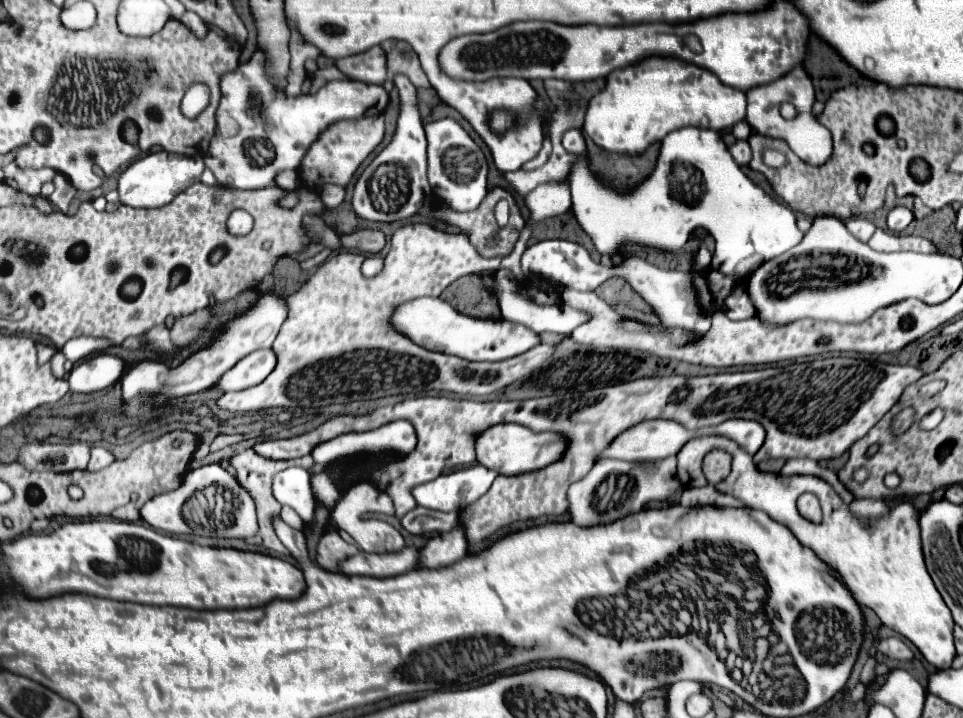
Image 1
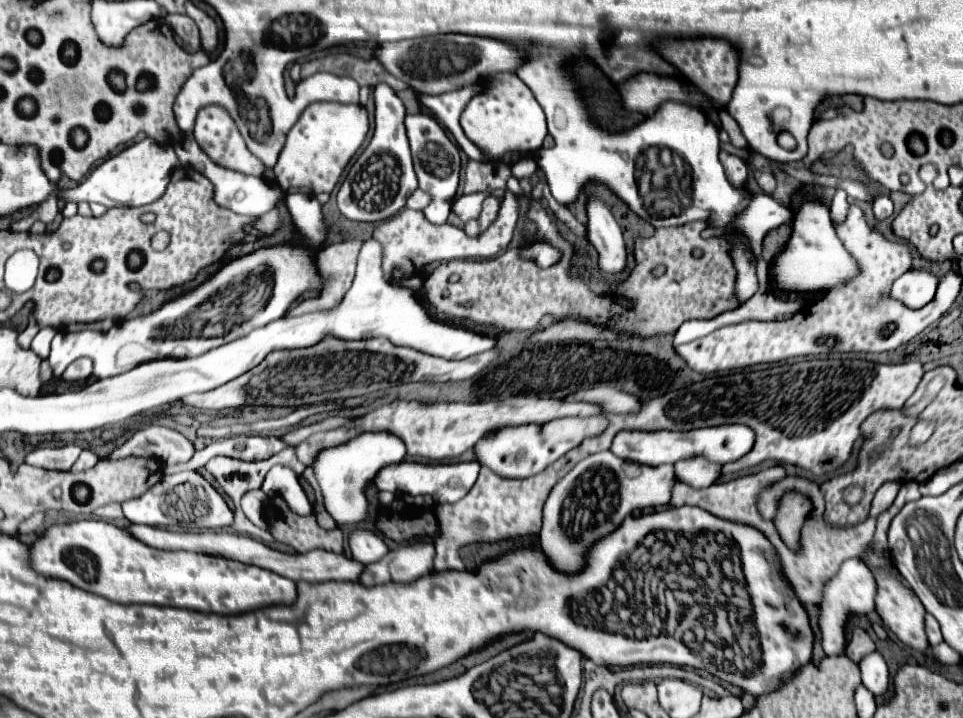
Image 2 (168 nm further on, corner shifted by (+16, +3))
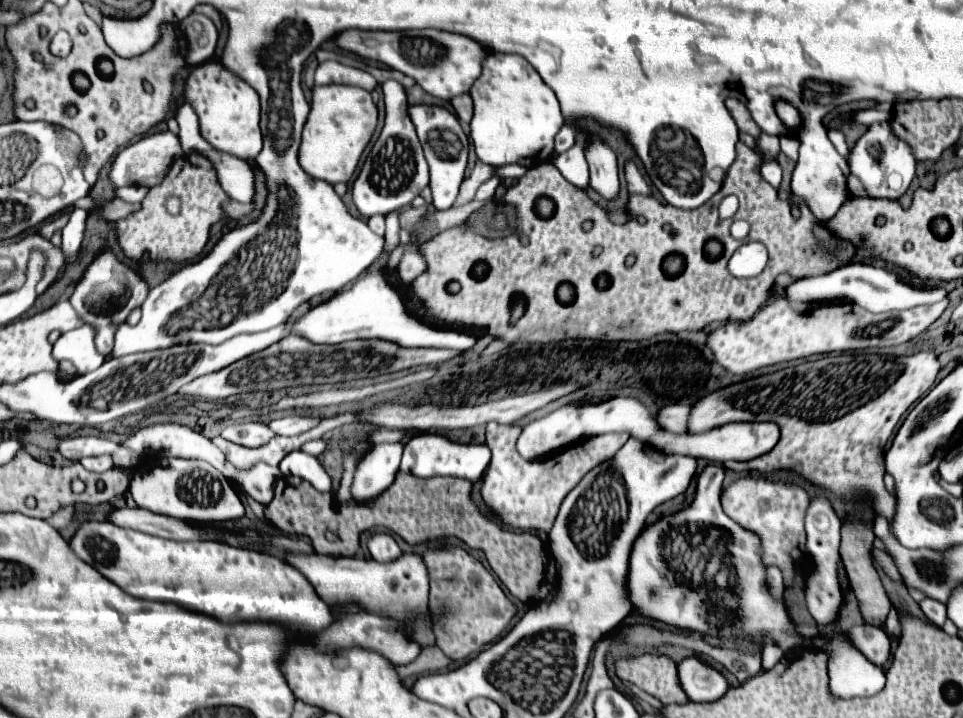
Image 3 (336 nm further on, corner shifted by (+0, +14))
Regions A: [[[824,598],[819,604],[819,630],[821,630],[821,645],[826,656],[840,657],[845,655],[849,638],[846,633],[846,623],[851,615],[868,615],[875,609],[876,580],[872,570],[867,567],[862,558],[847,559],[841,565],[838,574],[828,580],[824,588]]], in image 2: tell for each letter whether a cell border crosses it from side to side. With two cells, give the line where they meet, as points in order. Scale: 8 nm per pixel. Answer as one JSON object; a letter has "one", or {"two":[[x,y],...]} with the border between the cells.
{"A":"one"}

